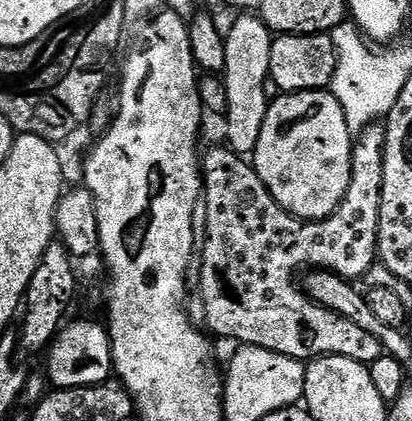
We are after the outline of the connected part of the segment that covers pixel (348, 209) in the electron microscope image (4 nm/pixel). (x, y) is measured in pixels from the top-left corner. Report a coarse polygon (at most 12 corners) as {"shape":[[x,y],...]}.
{"shape":[[386,127],[350,187],[294,217],[243,155],[210,148],[200,242],[211,335],[372,363],[380,340],[310,301],[301,266],[378,258]]}

